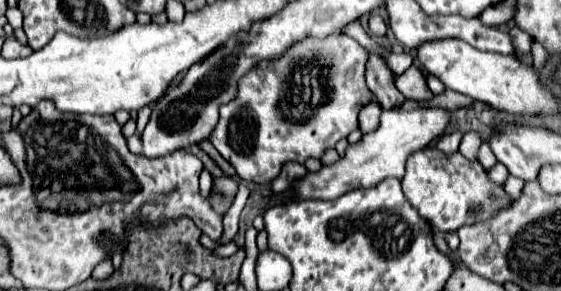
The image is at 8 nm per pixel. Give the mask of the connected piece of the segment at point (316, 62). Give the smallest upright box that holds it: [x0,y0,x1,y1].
[209,35,371,183]

